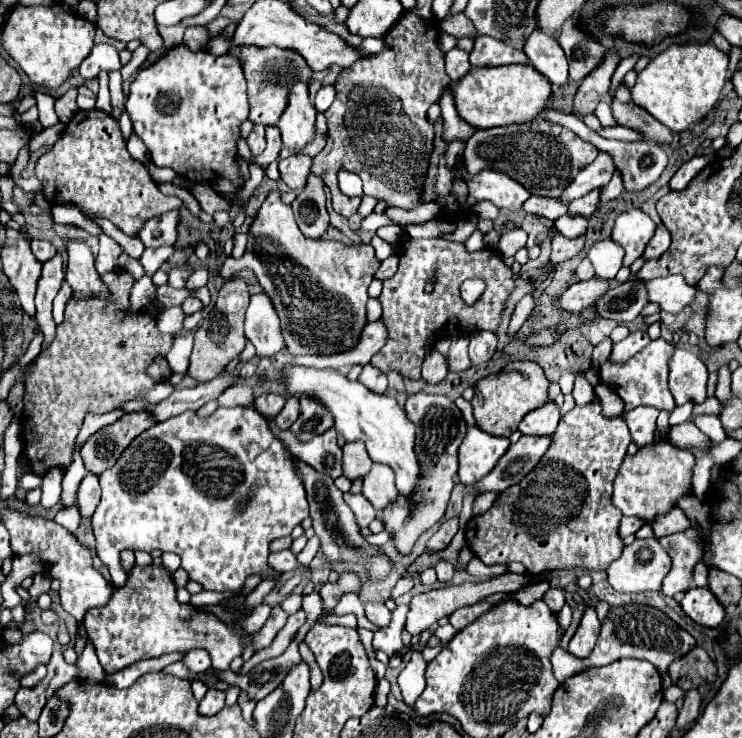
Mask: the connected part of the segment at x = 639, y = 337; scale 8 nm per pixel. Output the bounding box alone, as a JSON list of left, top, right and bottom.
[609,331,651,361]

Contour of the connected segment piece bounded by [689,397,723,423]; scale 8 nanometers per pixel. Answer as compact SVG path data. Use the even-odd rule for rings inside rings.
M709 397L705 403L695 405L695 409L693 409L689 421L693 423L699 415L719 415L721 411L723 411L723 403L721 403L717 397Z

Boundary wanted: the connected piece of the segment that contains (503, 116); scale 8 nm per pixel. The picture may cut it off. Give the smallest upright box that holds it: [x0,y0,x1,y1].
[451,65,551,129]

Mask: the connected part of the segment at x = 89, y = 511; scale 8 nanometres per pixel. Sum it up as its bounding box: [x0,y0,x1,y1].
[79,473,101,517]

